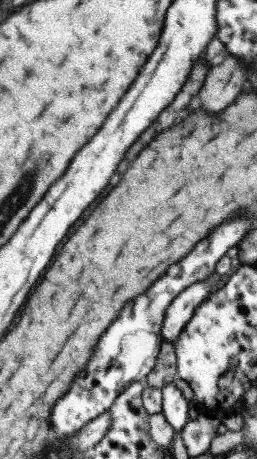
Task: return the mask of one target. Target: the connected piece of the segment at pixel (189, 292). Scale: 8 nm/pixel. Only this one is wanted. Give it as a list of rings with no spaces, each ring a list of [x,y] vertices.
[[[212,272],[206,280],[194,282],[179,292],[164,311],[160,329],[161,340],[173,344],[182,327],[190,320],[194,309],[213,293],[219,283],[221,277]]]

